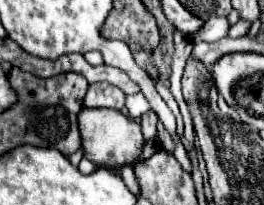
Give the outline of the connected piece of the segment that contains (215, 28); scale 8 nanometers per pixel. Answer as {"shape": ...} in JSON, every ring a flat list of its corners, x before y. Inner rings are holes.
{"shape":[[220,16,220,18,208,18,206,24,202,26,202,30,196,34,196,40,204,40,204,42,216,42,220,38,224,38,228,34,228,18]]}

